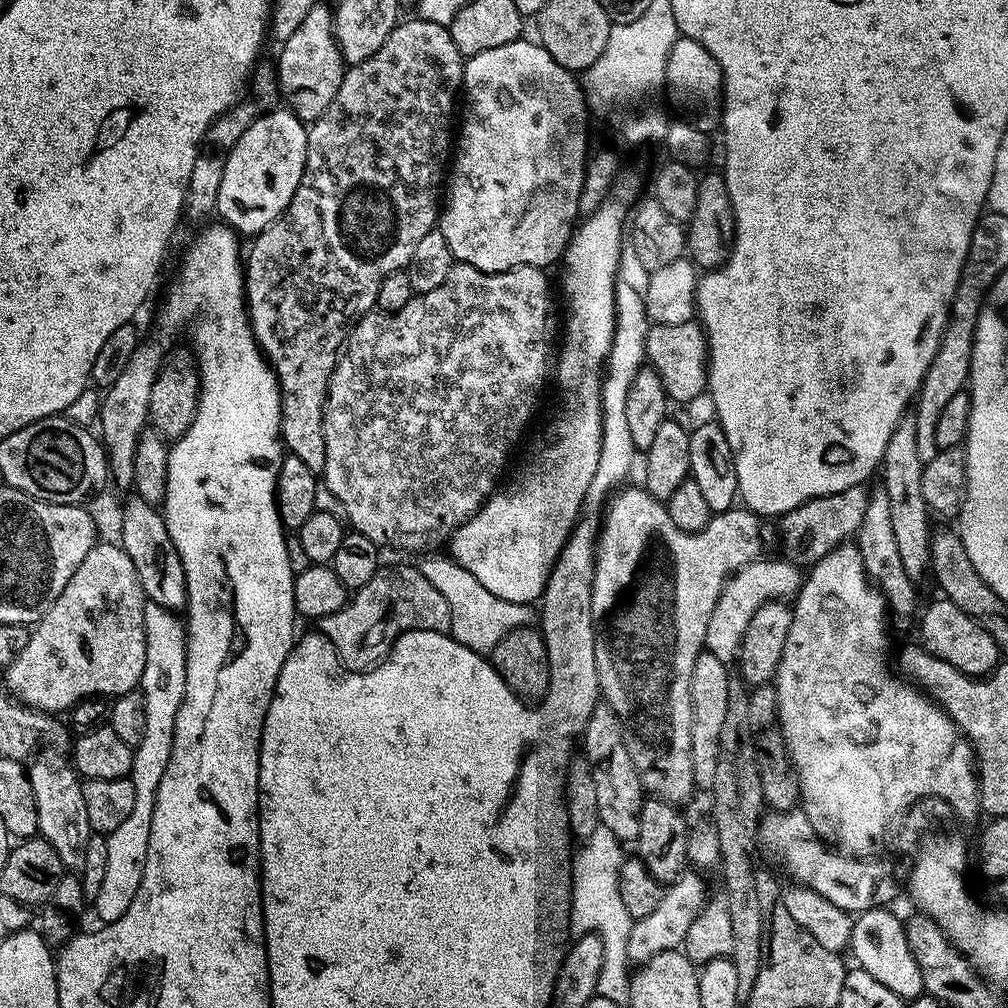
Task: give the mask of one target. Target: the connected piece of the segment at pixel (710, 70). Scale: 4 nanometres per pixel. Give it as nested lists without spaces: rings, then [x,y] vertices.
[[[676,40],[670,58],[666,58],[664,86],[667,103],[672,103],[680,111],[677,113],[701,132],[711,133],[711,128],[721,123],[724,75],[720,63],[712,57],[710,50],[706,50],[706,46],[698,46],[698,42],[693,40]]]

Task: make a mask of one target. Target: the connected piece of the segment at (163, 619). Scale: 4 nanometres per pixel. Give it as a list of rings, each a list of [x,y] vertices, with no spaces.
[[[148,602],[144,605],[144,629],[146,630],[146,660],[148,665],[142,670],[139,691],[144,694],[144,704],[147,706],[147,728],[142,742],[135,749],[136,758],[132,764],[130,779],[134,786],[134,810],[122,821],[118,830],[107,833],[106,839],[106,875],[102,877],[102,890],[98,890],[98,898],[94,902],[97,921],[111,922],[122,918],[134,902],[134,894],[138,894],[138,886],[142,882],[142,874],[146,870],[146,850],[150,850],[150,822],[154,818],[154,802],[158,794],[158,786],[162,782],[162,774],[172,757],[172,739],[174,721],[183,702],[184,687],[186,686],[186,654],[184,642],[186,639],[185,625],[175,617],[173,609],[163,608]]]

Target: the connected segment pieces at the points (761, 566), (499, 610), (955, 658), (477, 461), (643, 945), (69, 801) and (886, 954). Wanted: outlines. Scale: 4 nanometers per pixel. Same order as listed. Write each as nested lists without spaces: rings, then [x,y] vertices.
[[[787,558],[780,560],[751,560],[746,566],[729,576],[724,583],[722,594],[710,614],[710,622],[706,626],[704,647],[718,662],[731,665],[737,659],[740,650],[740,640],[746,634],[746,626],[750,626],[750,618],[762,606],[771,600],[787,601],[799,593],[802,583],[802,572],[797,565]]]
[[[426,558],[418,564],[420,573],[429,579],[432,586],[437,587],[442,593],[446,604],[450,607],[450,618],[452,619],[452,631],[450,635],[462,646],[481,654],[491,653],[494,646],[515,628],[527,628],[533,623],[533,609],[527,604],[518,602],[506,602],[506,598],[498,598],[470,574],[462,565],[455,560],[445,558]]]
[[[937,598],[925,610],[924,617],[922,616],[923,612],[918,620],[918,628],[920,624],[918,640],[923,651],[942,658],[942,662],[950,662],[950,666],[954,666],[954,670],[962,670],[962,674],[967,676],[983,678],[997,664],[1001,663],[1002,653],[994,642],[994,638],[990,638],[990,634],[986,634],[986,630],[982,630],[982,626],[978,626],[978,622],[974,622],[974,618],[970,618],[970,614],[958,610],[958,606],[954,606],[954,602]]]
[[[456,262],[442,286],[413,295],[412,300],[402,306],[402,310],[373,310],[353,324],[332,371],[328,397],[324,403],[326,466],[322,473],[322,484],[323,487],[324,484],[328,487],[329,494],[340,503],[339,511],[346,517],[347,523],[355,531],[366,534],[370,542],[378,546],[389,544],[392,548],[405,548],[408,552],[420,552],[423,548],[438,543],[443,536],[444,539],[451,537],[497,491],[501,483],[500,475],[503,474],[524,427],[531,422],[532,415],[536,412],[536,403],[544,392],[544,383],[547,380],[549,383],[554,353],[558,348],[558,312],[556,316],[548,274],[545,269],[534,266],[518,266],[505,272],[483,272],[469,264]]]
[[[696,870],[685,871],[683,876],[672,881],[663,889],[661,902],[653,911],[641,920],[633,920],[628,943],[628,958],[633,965],[644,964],[654,954],[662,954],[679,949],[686,938],[686,930],[690,930],[694,918],[704,908],[710,893],[704,889],[704,880],[701,873]]]
[[[44,750],[31,761],[28,768],[30,786],[34,786],[34,798],[38,802],[39,835],[44,837],[58,858],[64,863],[65,869],[79,870],[86,862],[86,846],[90,846],[93,830],[90,818],[86,818],[86,798],[81,777],[75,767],[63,760],[63,755],[52,750]]]
[[[891,907],[871,908],[865,912],[859,913],[852,921],[852,943],[850,953],[854,959],[855,967],[866,970],[866,974],[878,982],[882,982],[894,994],[898,994],[904,1001],[916,1000],[918,997],[925,995],[924,983],[922,982],[922,970],[918,970],[918,962],[914,962],[914,954],[910,954],[910,946],[906,946],[906,930],[904,929],[904,920],[896,917],[892,913]]]

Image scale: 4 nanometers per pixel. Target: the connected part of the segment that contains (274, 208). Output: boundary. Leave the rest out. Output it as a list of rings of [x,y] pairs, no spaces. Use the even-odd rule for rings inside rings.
[[[279,111],[257,115],[246,134],[228,150],[215,215],[241,237],[254,238],[275,222],[288,209],[294,190],[298,190],[302,182],[308,153],[308,128],[293,112]]]

